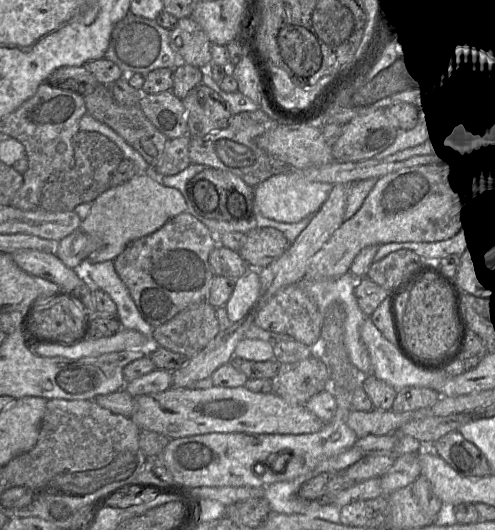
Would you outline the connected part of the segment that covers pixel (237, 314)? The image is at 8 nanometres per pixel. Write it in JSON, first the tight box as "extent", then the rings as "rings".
{"extent":[226,268,261,324],"rings":[[[249,268],[244,275],[236,279],[233,293],[226,303],[232,324],[242,320],[255,309],[261,289],[260,271]]]}

